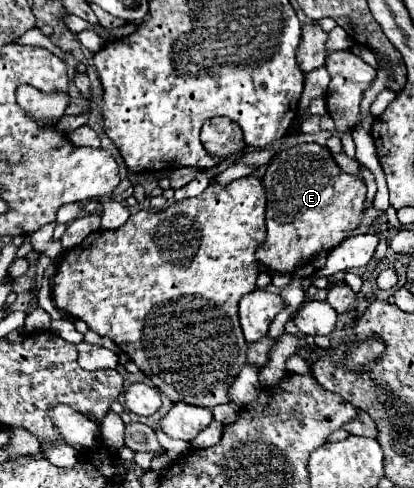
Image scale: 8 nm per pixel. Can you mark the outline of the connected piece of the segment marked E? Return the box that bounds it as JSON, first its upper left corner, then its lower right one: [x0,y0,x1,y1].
[255,142,365,274]

